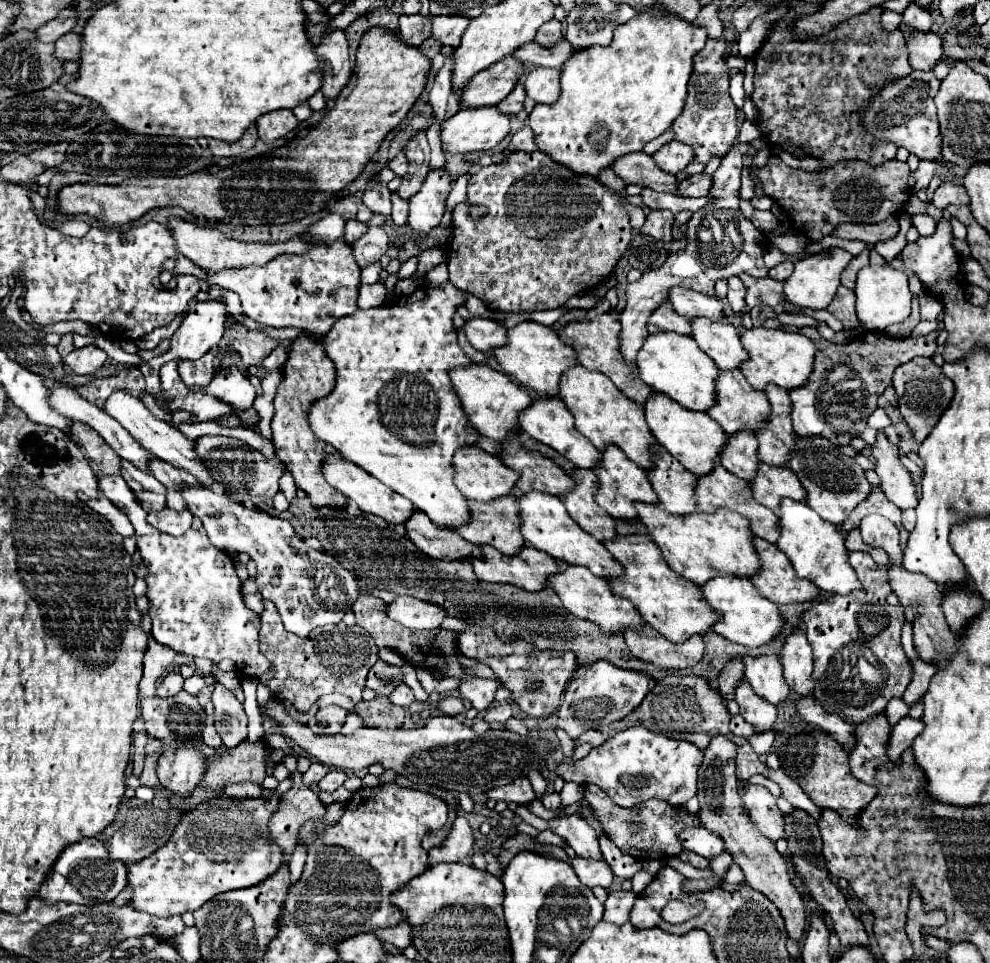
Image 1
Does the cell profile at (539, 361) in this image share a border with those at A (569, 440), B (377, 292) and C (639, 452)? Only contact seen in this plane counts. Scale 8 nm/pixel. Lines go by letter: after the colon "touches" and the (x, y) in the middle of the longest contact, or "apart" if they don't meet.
A: touches (550, 396)
B: apart
C: touches (561, 376)

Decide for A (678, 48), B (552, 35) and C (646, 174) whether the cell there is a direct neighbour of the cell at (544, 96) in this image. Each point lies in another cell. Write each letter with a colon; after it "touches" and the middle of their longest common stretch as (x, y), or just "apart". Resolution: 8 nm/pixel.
A: touches (560, 92)
B: apart
C: apart

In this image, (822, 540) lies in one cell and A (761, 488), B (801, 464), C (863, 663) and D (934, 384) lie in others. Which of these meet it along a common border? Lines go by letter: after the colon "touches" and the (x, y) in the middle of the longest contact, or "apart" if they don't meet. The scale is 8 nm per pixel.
A: touches (791, 499)
B: touches (819, 515)
C: touches (857, 577)
D: apart

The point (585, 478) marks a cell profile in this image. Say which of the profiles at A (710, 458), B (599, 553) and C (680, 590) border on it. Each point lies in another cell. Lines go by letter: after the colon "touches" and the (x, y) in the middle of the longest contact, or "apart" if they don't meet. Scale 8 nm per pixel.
A: apart
B: touches (579, 525)
C: touches (610, 539)

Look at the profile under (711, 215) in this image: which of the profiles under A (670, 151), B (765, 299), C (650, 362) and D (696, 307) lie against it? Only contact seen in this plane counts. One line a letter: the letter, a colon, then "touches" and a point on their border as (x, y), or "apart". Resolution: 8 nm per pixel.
A: apart
B: touches (752, 275)
C: touches (639, 349)
D: touches (688, 289)

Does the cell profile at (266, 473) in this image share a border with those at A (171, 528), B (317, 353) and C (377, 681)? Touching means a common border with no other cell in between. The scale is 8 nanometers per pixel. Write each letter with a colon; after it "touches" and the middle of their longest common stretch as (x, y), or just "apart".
A: apart
B: touches (282, 462)
C: apart

